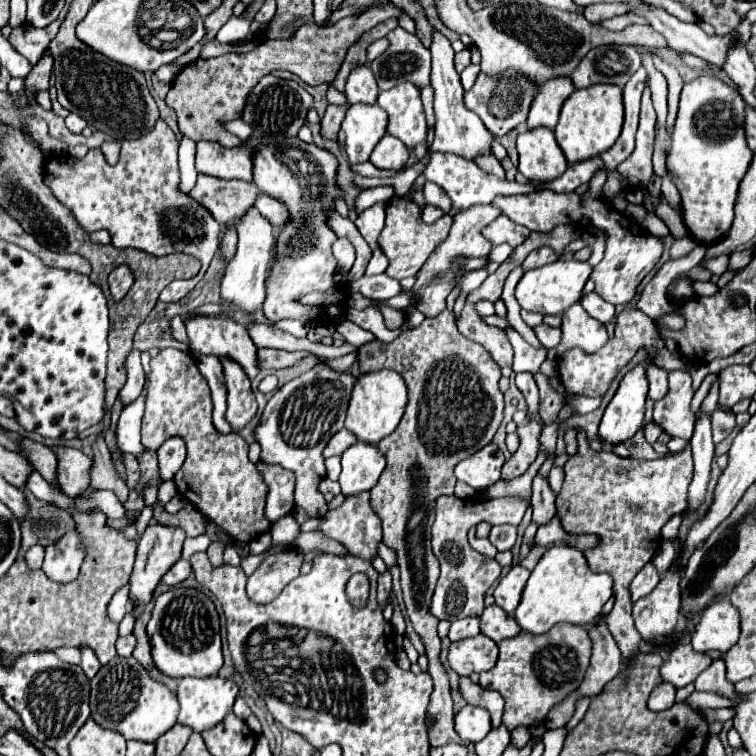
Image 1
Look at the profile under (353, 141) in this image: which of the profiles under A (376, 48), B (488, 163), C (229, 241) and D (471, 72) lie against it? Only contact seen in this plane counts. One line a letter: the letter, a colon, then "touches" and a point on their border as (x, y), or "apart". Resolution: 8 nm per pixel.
A: apart
B: apart
C: apart
D: apart

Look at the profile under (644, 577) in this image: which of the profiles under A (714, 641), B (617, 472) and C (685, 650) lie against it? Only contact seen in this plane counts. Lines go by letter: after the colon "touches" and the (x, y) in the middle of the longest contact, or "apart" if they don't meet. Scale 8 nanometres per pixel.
A: apart
B: touches (632, 579)
C: apart

